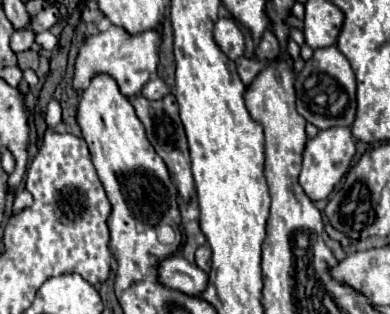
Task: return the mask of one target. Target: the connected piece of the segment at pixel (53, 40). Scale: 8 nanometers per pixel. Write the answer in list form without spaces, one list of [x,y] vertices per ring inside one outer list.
[[[44,30],[36,34],[35,41],[47,51],[52,51],[58,45],[58,38],[50,30]]]

